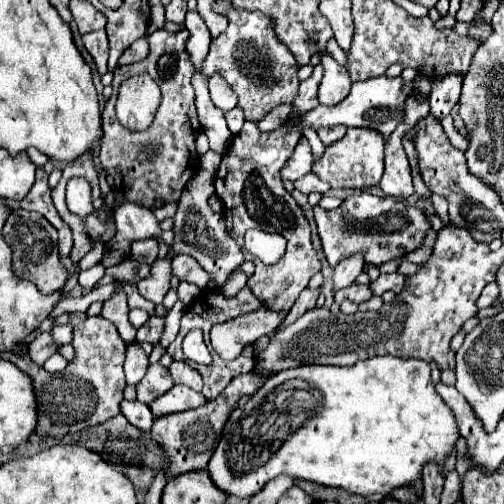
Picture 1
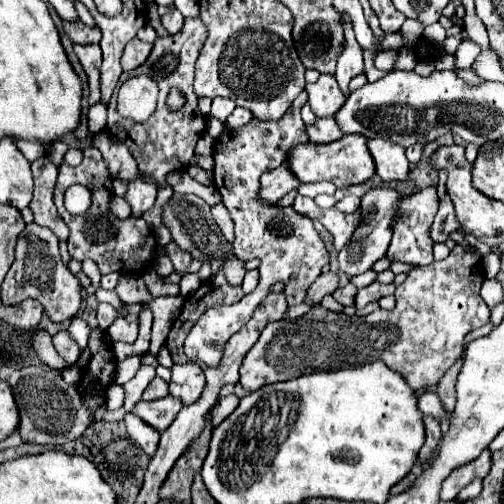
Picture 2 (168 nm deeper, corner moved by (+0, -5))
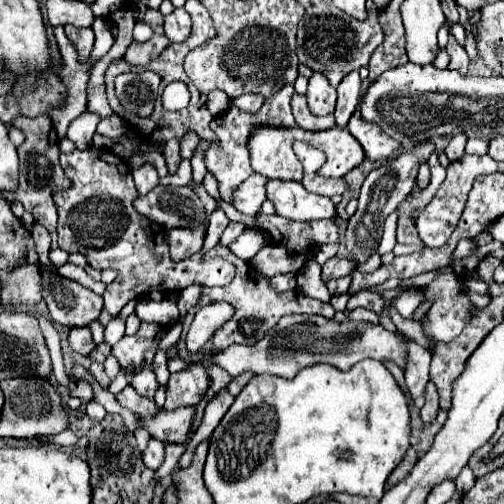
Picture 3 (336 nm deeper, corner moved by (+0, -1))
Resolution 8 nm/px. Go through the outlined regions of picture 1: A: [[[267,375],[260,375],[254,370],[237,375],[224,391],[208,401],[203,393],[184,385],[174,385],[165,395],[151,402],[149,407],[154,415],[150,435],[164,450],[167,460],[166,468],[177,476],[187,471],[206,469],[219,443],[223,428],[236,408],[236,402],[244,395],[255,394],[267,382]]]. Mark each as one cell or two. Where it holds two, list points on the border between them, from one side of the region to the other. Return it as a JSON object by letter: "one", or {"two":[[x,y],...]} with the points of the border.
{"A":{"two":[[208,401],[188,410],[171,412],[154,418]]}}

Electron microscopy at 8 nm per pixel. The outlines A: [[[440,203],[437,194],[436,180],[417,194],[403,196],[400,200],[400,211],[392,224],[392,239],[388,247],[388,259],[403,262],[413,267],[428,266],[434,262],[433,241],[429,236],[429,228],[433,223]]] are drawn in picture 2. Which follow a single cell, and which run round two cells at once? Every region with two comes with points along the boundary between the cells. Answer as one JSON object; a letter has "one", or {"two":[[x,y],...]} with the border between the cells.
{"A":"one"}

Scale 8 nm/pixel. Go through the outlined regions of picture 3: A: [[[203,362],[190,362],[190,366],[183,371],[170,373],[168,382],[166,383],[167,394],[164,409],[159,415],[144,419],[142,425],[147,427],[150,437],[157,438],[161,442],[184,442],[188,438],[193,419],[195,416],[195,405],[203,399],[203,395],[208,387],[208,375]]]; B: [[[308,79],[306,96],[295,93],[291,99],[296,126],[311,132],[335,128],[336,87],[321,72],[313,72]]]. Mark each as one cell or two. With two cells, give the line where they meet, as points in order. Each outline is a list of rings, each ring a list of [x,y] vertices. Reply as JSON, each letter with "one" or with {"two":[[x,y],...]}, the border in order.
{"A":{"two":[[194,406],[181,406],[171,410],[163,409]]},"B":{"two":[[306,96],[308,109],[314,115],[322,116],[333,113]]}}

